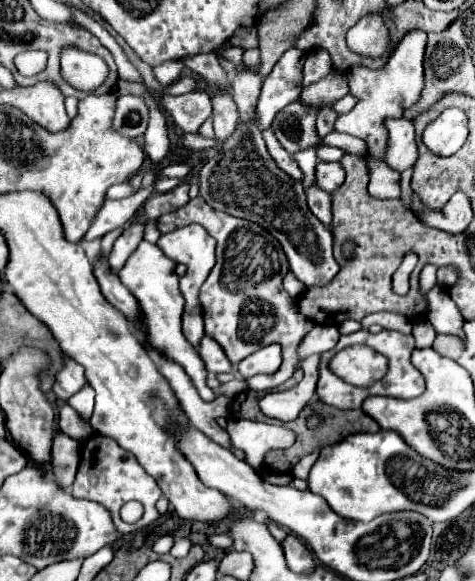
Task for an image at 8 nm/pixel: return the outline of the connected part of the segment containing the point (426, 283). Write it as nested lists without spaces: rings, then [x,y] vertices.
[[[425,266],[423,272],[421,272],[421,286],[419,286],[419,292],[421,294],[427,294],[433,286],[437,286],[437,276],[435,276],[437,268],[435,266]]]

